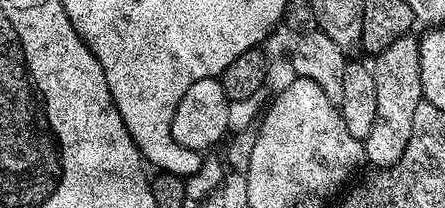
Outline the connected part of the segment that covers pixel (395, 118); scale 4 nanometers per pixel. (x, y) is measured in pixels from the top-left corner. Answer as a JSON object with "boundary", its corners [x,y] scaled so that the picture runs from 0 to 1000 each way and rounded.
{"boundary":[[[917,159],[892,178],[892,197],[883,197],[883,216],[874,216],[858,255],[840,269],[838,284],[838,389],[847,389],[847,563],[838,577],[838,639],[829,639],[829,659],[820,678],[820,764],[829,788],[836,784],[836,808],[858,813],[879,803],[892,774],[901,774],[901,736],[910,736],[910,697],[919,697],[919,659],[928,639],[928,538],[937,529],[937,505],[953,490],[951,433],[946,428],[946,274],[942,269],[942,188],[930,163]]]}

